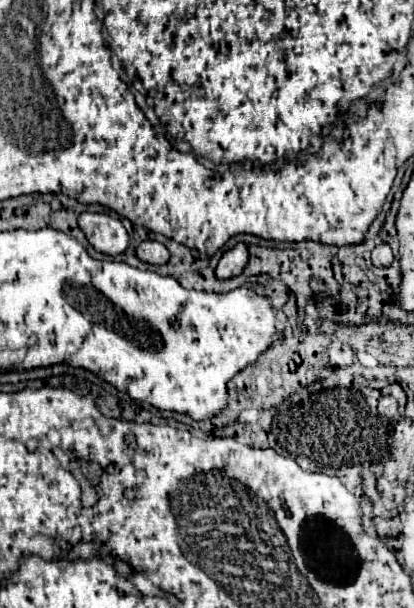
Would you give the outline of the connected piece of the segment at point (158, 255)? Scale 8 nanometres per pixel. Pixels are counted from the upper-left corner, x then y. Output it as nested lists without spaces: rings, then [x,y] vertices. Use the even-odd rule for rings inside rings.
[[[143,241],[137,247],[137,257],[151,265],[163,265],[169,261],[169,251],[165,245],[161,245],[157,241]]]

